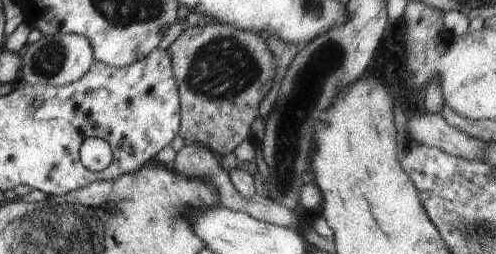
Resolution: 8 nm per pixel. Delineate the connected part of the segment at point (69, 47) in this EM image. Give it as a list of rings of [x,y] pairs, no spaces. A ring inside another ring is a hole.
[[[42,34],[38,41],[27,44],[23,48],[20,59],[22,60],[20,71],[22,83],[60,87],[80,79],[89,71],[95,57],[92,43],[90,43],[88,37],[80,34]]]

